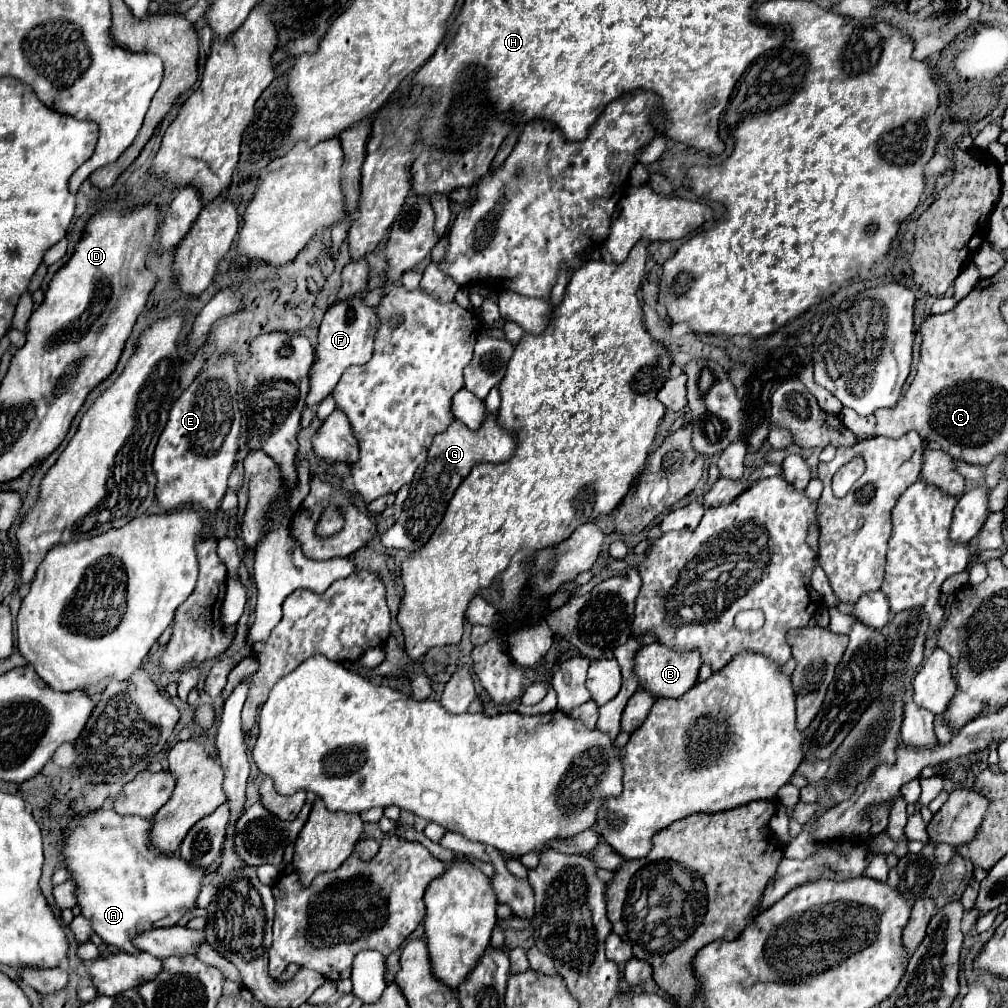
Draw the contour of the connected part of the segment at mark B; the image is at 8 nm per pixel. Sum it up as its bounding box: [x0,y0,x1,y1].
[634,643,702,697]

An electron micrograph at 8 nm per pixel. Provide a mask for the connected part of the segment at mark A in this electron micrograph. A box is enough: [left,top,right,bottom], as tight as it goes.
[64,811,206,955]

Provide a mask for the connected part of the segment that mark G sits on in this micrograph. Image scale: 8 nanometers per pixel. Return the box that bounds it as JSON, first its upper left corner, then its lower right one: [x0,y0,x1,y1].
[382,413,516,553]

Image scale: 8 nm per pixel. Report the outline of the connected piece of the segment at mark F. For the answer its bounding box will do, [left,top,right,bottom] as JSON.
[306,293,378,405]

